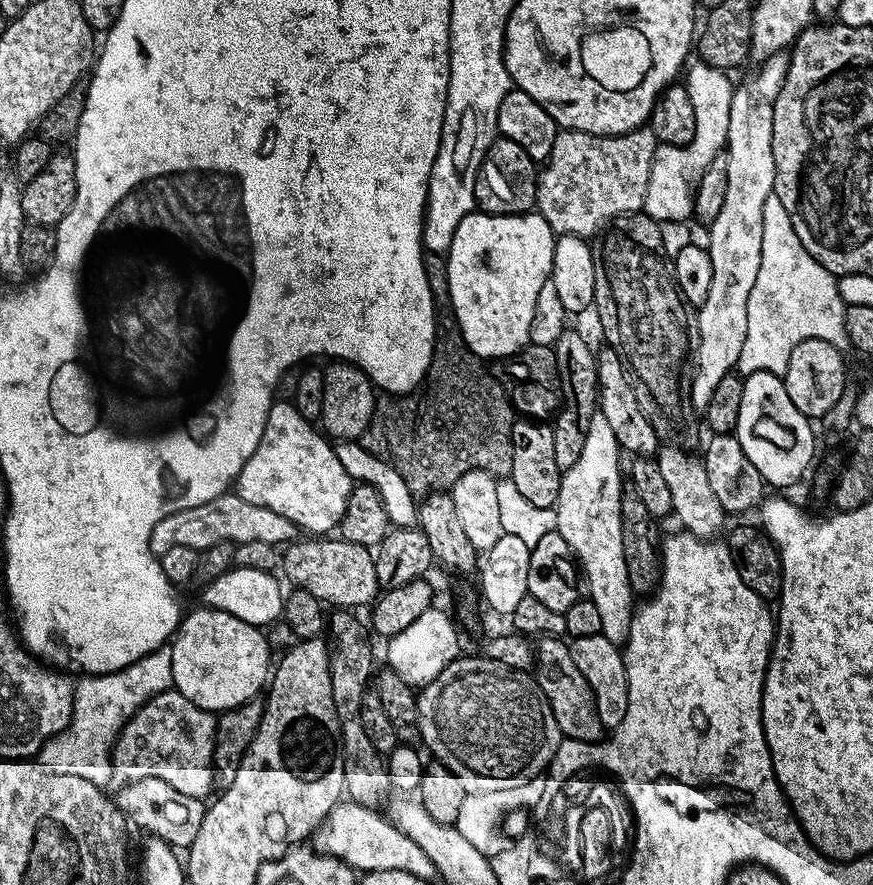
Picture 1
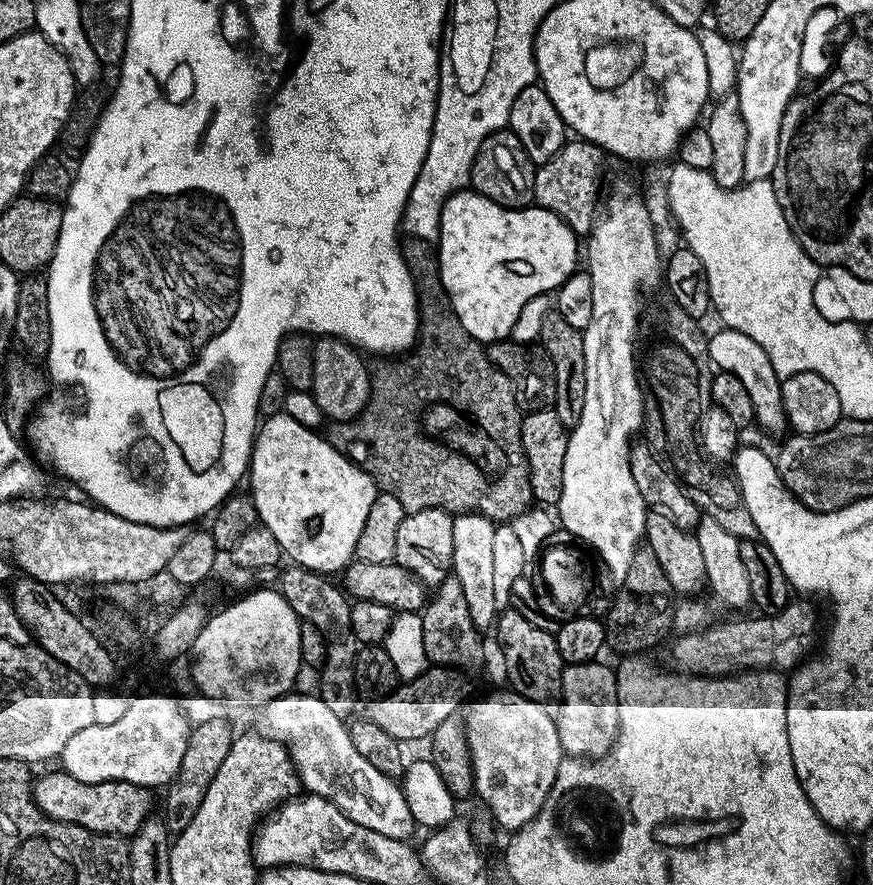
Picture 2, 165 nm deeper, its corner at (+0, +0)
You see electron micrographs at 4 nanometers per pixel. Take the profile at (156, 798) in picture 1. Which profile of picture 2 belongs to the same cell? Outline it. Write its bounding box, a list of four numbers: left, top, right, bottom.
[32,770,153,838]

